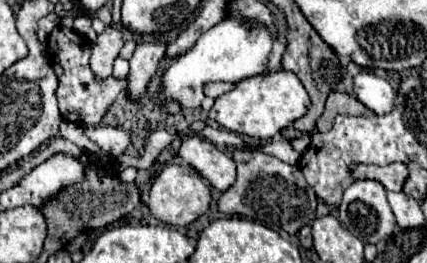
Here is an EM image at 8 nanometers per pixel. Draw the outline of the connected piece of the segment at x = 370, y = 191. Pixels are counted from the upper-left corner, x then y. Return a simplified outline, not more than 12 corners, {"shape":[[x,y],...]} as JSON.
{"shape":[[377,181],[345,189],[339,221],[363,243],[379,243],[395,217]]}

